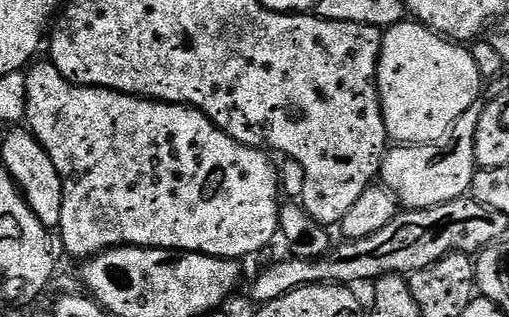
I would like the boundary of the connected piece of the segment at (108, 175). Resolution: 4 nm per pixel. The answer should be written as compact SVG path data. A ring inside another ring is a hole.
M50 60L38 62L36 61L25 74L27 80L25 122L31 133L45 148L45 152L49 152L61 176L63 203L57 234L66 253L68 250L73 257L79 258L78 260L87 260L96 254L102 254L104 250L114 250L117 246L157 246L161 250L188 250L218 258L243 260L246 254L255 254L258 250L265 249L274 238L277 238L280 233L281 187L276 163L271 163L272 155L266 149L246 146L233 140L208 120L205 114L191 106L181 106L173 102L155 102L151 98L138 98L132 94L122 94L116 90L106 90L96 86L74 86L69 80L65 80L65 76L61 76L61 72L57 72L57 68Z

